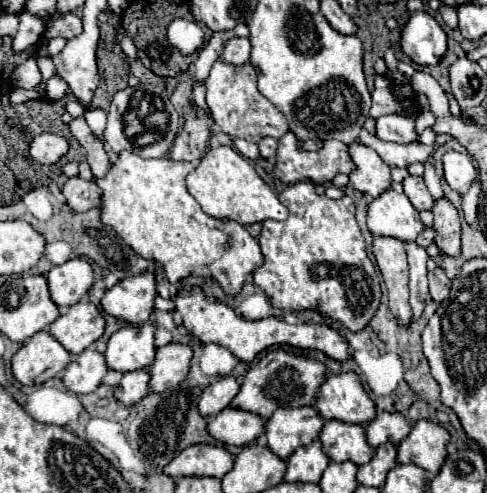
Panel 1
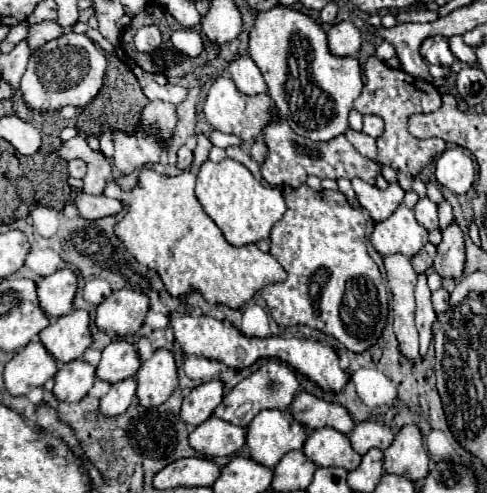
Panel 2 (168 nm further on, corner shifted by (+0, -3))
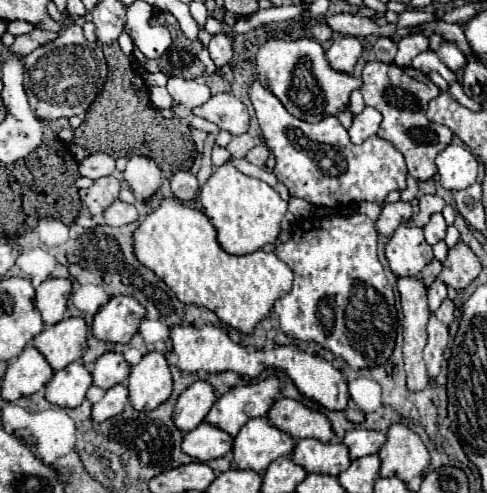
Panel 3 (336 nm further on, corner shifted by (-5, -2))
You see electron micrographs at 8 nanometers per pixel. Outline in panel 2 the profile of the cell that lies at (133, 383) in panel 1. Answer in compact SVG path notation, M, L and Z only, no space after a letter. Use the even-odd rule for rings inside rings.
M127 378L123 382L111 384L111 390L99 402L99 410L105 416L123 414L129 408L129 404L133 402L133 398L135 398L135 388L137 388L137 382L133 378Z

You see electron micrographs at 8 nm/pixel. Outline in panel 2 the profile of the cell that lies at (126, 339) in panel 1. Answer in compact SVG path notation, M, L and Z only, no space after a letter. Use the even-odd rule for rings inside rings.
M115 340L103 350L103 356L101 356L101 362L97 364L95 374L99 380L113 384L113 382L121 382L135 376L139 366L141 362L137 358L133 344L125 340Z

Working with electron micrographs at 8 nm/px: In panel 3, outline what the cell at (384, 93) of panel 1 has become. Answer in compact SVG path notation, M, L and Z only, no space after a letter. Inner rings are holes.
M372 61L372 63L366 63L366 67L362 71L360 91L362 91L364 103L368 107L378 109L384 117L382 125L378 129L378 137L392 143L404 155L408 173L414 179L420 179L420 181L432 179L438 171L438 167L434 163L436 155L440 151L444 151L454 137L452 133L442 133L446 129L442 125L428 121L424 115L428 101L438 97L440 89L428 79L426 73L422 73L414 67L398 67L394 63Z

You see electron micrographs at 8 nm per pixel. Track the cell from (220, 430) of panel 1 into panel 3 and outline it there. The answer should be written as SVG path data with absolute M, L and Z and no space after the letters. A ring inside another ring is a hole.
M200 423L196 429L188 431L182 441L182 451L204 463L232 453L232 447L234 437L210 423Z

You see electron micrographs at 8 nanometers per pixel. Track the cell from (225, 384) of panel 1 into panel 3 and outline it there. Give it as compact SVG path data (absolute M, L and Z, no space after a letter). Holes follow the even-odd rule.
M196 381L192 383L182 395L178 397L178 403L174 407L174 425L180 431L192 431L198 427L204 417L208 415L210 407L216 403L214 387L208 381Z

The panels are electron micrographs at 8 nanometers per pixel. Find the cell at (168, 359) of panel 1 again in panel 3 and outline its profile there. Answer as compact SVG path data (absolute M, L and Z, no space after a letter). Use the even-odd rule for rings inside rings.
M152 351L132 367L128 377L130 405L138 411L152 411L162 405L172 393L172 375L162 353Z

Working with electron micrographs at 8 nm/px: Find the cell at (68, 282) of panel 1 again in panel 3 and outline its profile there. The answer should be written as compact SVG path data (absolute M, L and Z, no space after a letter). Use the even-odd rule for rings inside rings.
M50 277L36 287L36 307L46 325L54 325L64 317L72 281L64 277Z

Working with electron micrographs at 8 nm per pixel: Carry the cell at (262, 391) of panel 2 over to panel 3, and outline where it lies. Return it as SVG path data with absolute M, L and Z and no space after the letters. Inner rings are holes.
M268 375L258 383L234 387L214 403L204 421L224 429L234 437L248 419L266 415L280 391L282 381L278 375Z

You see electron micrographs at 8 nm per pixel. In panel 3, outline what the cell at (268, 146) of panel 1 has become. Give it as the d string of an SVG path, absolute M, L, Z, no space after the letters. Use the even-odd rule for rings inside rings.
M256 145L254 149L250 149L250 151L248 151L246 161L254 163L254 165L258 165L258 167L264 167L264 163L266 163L268 155L270 155L270 149L268 149L266 145Z

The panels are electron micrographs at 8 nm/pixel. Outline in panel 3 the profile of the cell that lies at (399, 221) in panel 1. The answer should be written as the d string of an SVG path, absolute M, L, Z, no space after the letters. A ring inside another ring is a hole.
M400 223L386 243L386 259L394 275L420 275L420 271L434 259L432 247L422 235L424 227L410 227Z

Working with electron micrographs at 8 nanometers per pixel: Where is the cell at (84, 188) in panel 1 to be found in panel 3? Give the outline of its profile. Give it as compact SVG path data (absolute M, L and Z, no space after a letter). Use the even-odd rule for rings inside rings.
M114 201L110 207L106 207L102 219L110 227L120 227L126 223L134 223L138 219L138 211L134 205L128 205L124 201Z

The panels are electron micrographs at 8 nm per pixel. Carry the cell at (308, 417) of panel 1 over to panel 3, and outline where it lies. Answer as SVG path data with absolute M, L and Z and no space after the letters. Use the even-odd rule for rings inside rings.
M268 417L250 419L234 437L234 465L240 469L254 469L258 473L284 455L292 455L294 439L282 429L274 427Z

